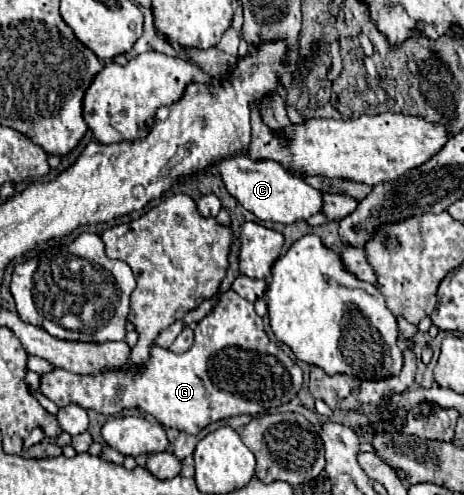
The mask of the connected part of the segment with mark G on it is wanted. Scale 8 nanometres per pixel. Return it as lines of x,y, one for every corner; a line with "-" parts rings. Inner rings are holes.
233,290
219,296
213,312
201,320
201,326
193,328
193,334
195,342
185,354
153,346
149,364
139,372
125,368
79,376
55,368
41,376
41,394
57,406
77,404
105,416
115,416
123,408
139,408
165,428
171,426
187,434
197,434
211,422
229,416
257,416
269,408
277,408
295,398
303,388
303,370
269,340
253,304

